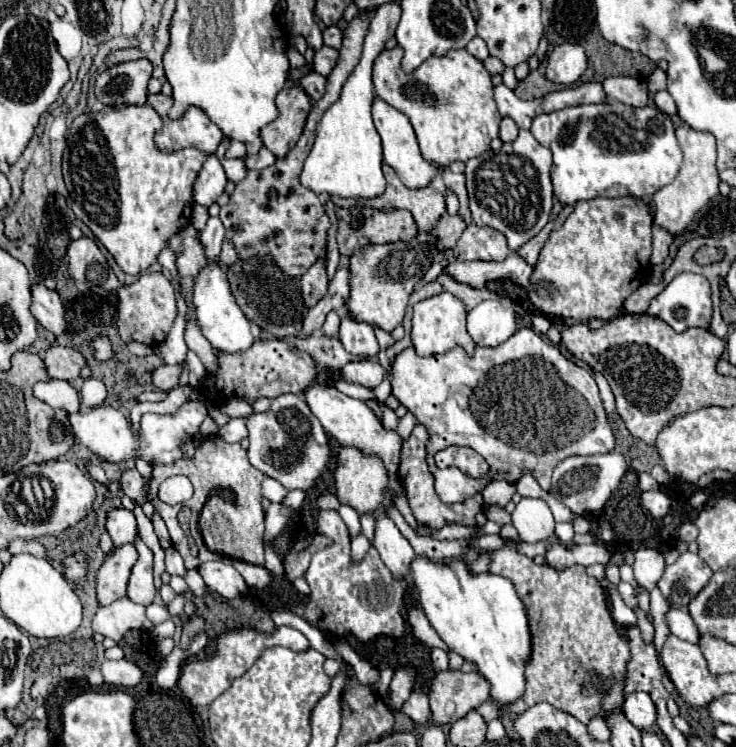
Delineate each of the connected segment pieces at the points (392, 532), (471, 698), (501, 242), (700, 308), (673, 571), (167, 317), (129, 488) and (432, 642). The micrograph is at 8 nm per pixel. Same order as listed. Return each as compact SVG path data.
M379 516L375 520L373 548L395 576L409 576L409 564L415 558L415 552L389 516Z
M437 672L429 688L431 722L447 724L459 720L469 710L483 704L489 698L489 690L491 686L487 686L487 680L479 672Z
M469 224L461 234L457 246L453 248L457 260L505 260L511 250L501 232L493 228L479 228L477 224Z
M679 274L671 280L671 284L657 294L647 308L647 314L665 320L675 332L683 332L691 326L707 328L711 320L711 290L705 276L699 274Z
M683 552L675 564L665 566L657 586L661 594L671 600L673 608L687 608L691 598L695 598L695 594L707 586L711 574L711 568L697 554Z
M149 272L141 274L137 282L125 284L117 290L119 304L117 304L117 316L115 326L119 330L119 336L123 342L141 342L147 346L157 346L165 340L167 332L173 326L173 320L177 316L175 306L175 288L161 272Z
M127 468L121 472L121 484L123 484L123 492L137 500L139 504L143 504L143 478L137 472L137 468Z
M411 608L411 610L409 610L409 624L411 624L413 634L415 634L419 640L423 640L427 646L431 646L431 648L441 648L441 650L445 650L445 652L451 652L451 648L435 634L435 630L433 630L431 624L427 622L425 614L421 612L421 608Z

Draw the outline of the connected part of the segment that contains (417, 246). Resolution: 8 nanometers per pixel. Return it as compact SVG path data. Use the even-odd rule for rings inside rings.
M419 232L411 242L371 244L363 246L363 250L357 250L351 256L351 296L347 310L355 316L355 320L379 326L385 332L391 332L397 324L401 324L415 284L423 278L433 262L431 242L435 244L435 236L431 232Z

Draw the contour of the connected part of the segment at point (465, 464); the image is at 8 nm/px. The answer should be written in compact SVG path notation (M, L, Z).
M447 446L435 454L435 462L441 469L454 466L472 478L483 478L489 472L485 458L467 446Z

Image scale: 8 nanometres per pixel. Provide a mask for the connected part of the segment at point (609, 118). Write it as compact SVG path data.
M601 102L601 104L579 104L567 106L557 112L537 114L531 124L533 136L553 152L551 182L553 194L561 204L577 204L579 200L593 198L651 198L659 188L669 184L681 166L681 148L675 138L673 120L655 106L633 108L623 102Z

